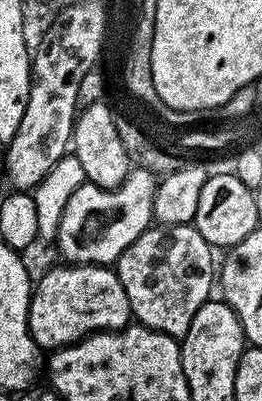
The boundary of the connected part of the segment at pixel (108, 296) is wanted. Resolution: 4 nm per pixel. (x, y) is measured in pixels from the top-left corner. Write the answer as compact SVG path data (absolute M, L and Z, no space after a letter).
M58 265L37 278L28 304L28 331L43 352L54 352L60 350L62 346L71 346L74 342L88 338L90 334L97 334L105 330L122 330L132 321L129 296L125 296L125 288L121 288L121 280L111 266Z

